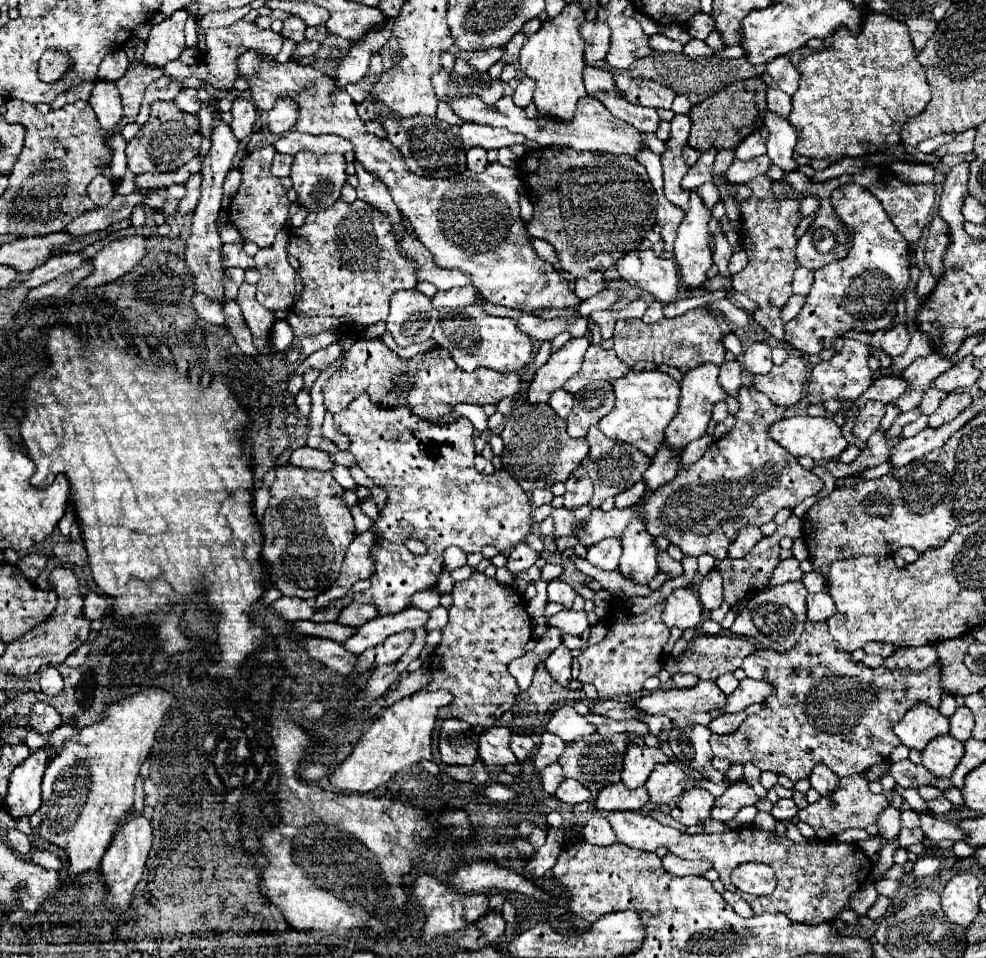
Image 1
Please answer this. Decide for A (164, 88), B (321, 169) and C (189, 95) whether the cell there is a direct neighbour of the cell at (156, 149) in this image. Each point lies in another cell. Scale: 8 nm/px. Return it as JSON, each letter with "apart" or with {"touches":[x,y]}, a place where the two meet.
{"A":{"touches":[150,108]},"B":"apart","C":{"touches":[180,109]}}

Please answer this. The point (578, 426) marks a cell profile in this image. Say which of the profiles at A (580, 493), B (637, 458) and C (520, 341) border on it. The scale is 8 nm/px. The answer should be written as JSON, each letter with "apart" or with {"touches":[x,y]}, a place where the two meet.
{"A":"apart","B":{"touches":[588,429]},"C":"apart"}

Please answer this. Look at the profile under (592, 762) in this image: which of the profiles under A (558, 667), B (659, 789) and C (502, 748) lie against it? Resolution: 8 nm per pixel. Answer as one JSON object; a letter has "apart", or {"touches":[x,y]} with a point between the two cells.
{"A":"apart","B":"apart","C":"apart"}

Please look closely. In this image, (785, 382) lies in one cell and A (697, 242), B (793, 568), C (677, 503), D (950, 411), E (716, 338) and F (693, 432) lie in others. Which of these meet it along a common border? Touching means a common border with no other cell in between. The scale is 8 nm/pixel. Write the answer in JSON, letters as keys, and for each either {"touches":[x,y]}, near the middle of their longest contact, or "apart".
{"A":"apart","B":"apart","C":{"touches":[769,398]},"D":"apart","E":"apart","F":"apart"}

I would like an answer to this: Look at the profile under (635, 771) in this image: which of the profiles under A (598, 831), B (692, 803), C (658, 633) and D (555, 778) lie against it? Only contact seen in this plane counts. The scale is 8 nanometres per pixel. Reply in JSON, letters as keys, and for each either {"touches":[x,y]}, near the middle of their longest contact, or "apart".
{"A":"apart","B":"apart","C":"apart","D":"apart"}

